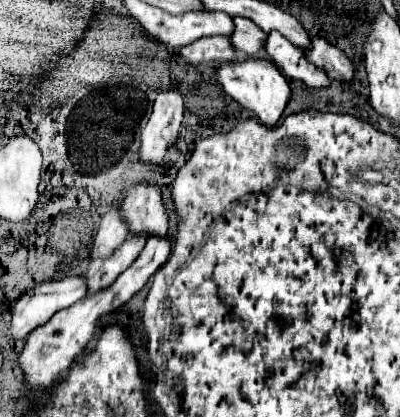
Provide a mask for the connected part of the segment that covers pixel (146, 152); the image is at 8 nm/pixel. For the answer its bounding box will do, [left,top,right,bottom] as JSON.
[140,97,182,165]

